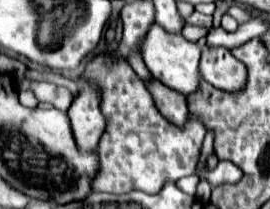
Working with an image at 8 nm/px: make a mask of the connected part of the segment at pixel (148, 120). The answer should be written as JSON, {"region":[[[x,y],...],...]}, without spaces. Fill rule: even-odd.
{"region":[[[114,51],[94,55],[80,79],[100,85],[100,109],[106,117],[106,131],[96,149],[100,173],[96,173],[96,181],[92,181],[94,191],[128,193],[140,189],[144,193],[158,193],[164,183],[178,181],[196,171],[206,135],[200,117],[188,113],[188,125],[184,125],[184,129],[166,121],[156,109],[144,82],[126,61],[116,61]]]}

